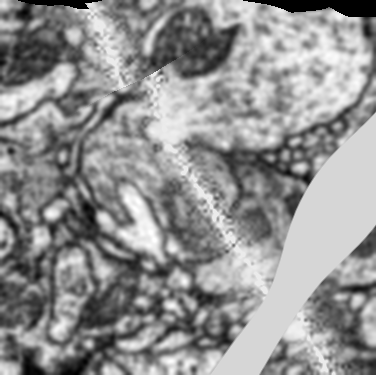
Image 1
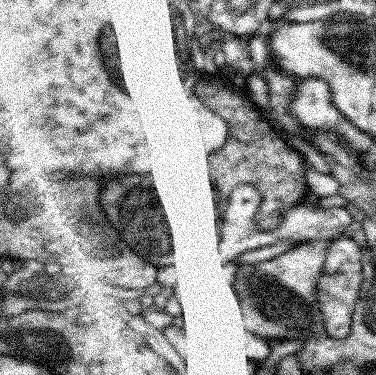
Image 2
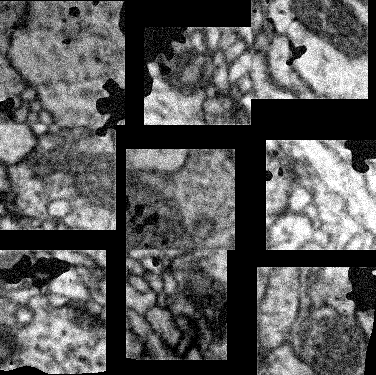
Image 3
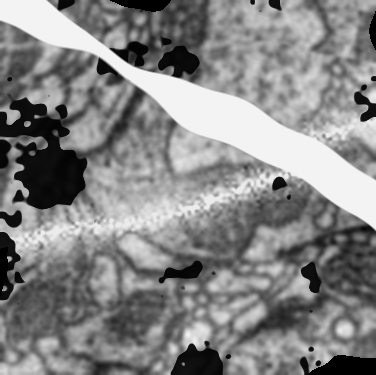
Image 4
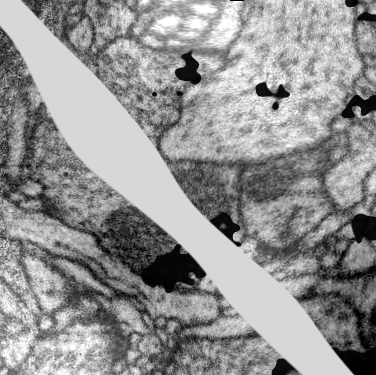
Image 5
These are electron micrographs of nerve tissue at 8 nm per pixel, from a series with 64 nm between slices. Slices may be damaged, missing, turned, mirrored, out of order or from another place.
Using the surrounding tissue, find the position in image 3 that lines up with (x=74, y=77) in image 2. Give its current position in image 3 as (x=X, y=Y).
(x=99, y=48)

